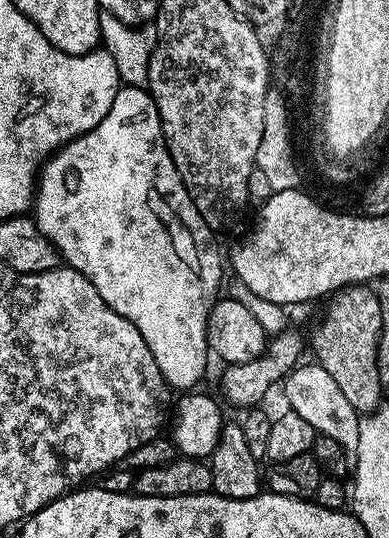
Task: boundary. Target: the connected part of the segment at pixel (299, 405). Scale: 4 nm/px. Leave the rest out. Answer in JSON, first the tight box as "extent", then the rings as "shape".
{"extent":[281,361,361,457],"shape":[[[314,361],[307,362],[296,366],[281,384],[281,392],[283,391],[284,397],[287,398],[286,406],[305,417],[305,421],[313,425],[316,433],[333,437],[333,441],[341,445],[348,457],[358,456],[361,451],[360,412],[355,411],[353,405],[349,405],[349,400],[341,394],[340,387],[333,382],[333,377],[329,377],[329,373],[325,373],[323,367]]]}

